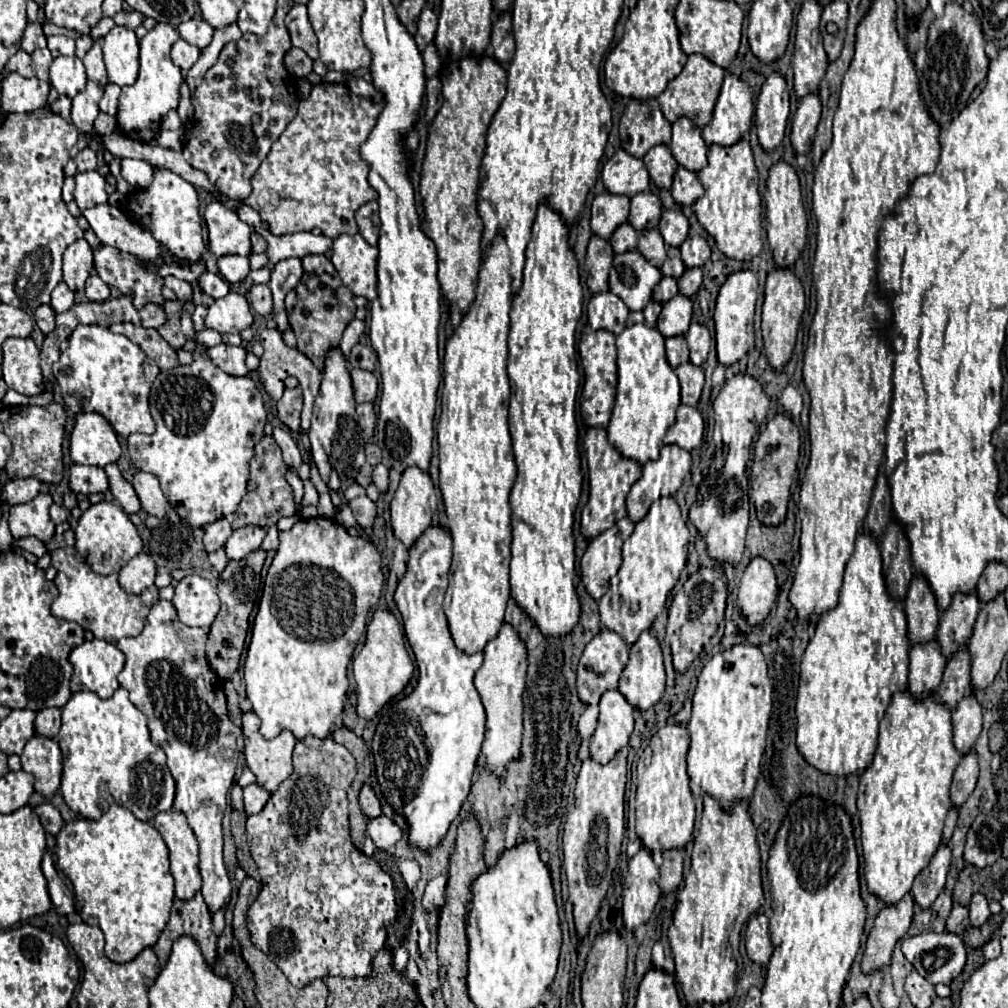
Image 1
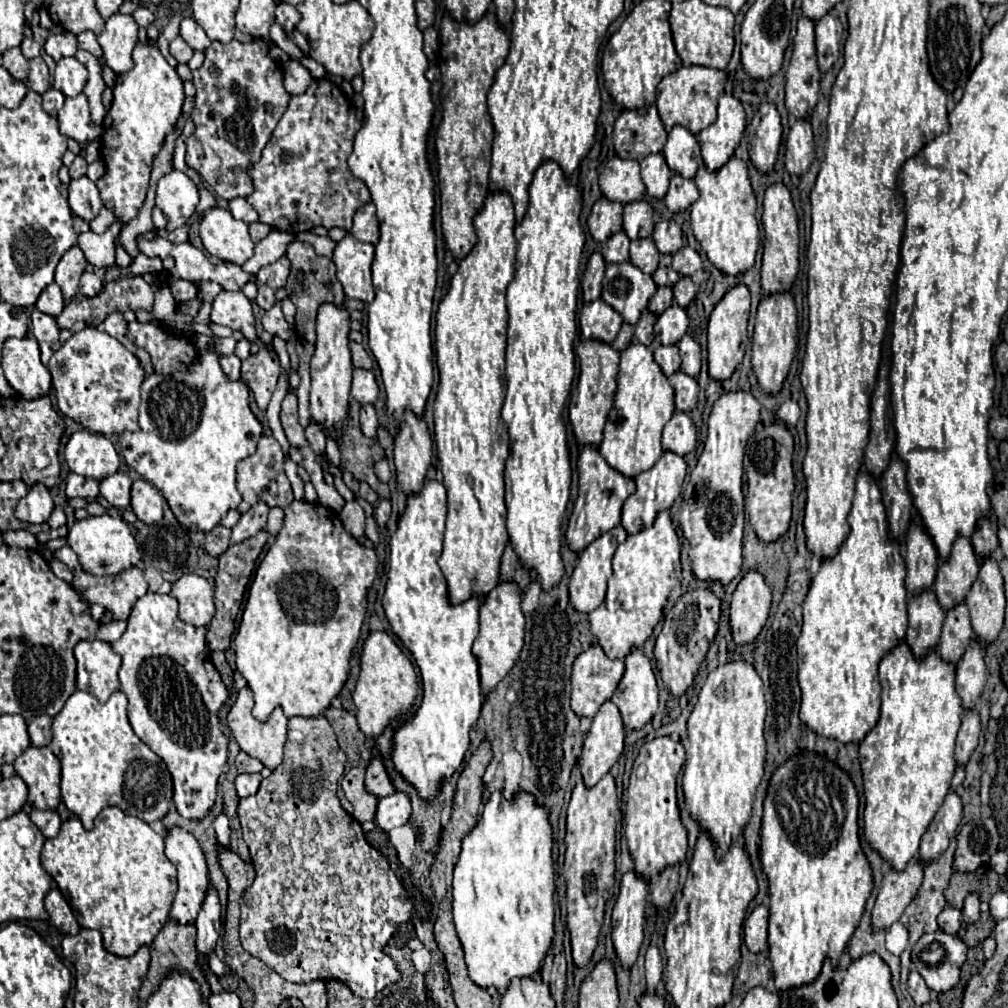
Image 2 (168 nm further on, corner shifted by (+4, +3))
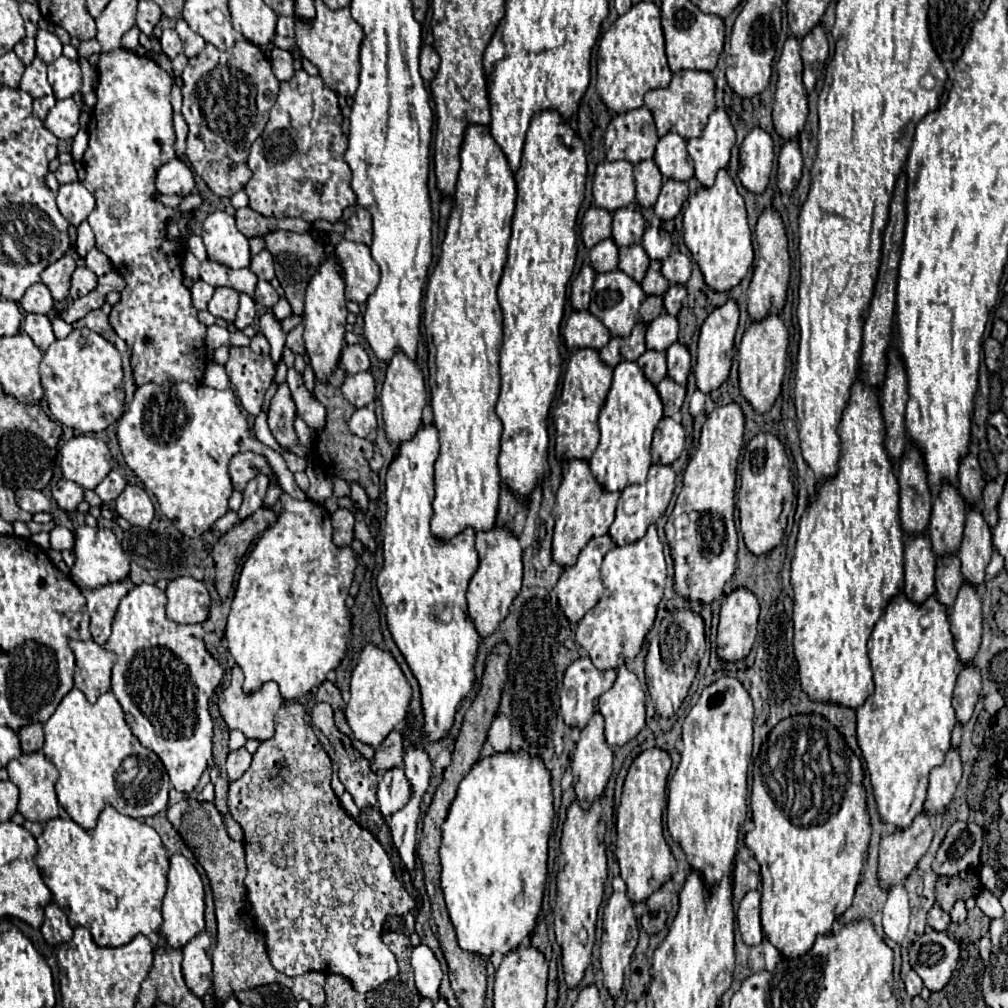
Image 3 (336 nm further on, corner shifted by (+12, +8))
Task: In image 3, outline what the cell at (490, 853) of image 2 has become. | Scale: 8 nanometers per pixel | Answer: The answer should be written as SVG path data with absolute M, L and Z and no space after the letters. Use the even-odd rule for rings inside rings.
M504 751L504 753L494 753L490 757L480 757L468 775L460 781L456 797L450 805L448 817L442 823L442 845L440 845L440 861L442 861L442 891L444 899L448 905L448 913L452 919L452 925L458 935L458 943L462 949L480 953L484 957L490 957L494 951L500 951L506 955L508 951L516 949L522 939L526 939L536 925L538 911L542 907L542 893L546 887L546 859L548 859L548 839L552 833L552 817L554 817L554 807L552 807L552 785L550 785L550 771L546 769L544 761L538 755L528 755L526 751Z

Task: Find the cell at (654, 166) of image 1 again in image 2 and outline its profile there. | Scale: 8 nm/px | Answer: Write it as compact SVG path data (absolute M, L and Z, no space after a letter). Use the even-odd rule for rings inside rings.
M660 152L650 154L640 162L640 168L642 168L642 180L646 184L646 192L654 198L664 198L672 176L664 156Z

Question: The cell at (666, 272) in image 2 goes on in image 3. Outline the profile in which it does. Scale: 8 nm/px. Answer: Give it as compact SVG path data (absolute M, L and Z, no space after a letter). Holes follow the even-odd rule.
M660 261L650 263L650 269L648 269L648 273L646 273L646 277L642 279L640 285L642 285L646 295L660 295L662 297L668 291L670 283L660 273Z

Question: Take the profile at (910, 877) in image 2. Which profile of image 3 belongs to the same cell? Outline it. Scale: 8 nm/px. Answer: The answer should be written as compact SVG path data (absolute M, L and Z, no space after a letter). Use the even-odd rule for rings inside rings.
M922 811L914 817L910 827L888 833L880 843L880 865L878 875L884 887L896 885L906 879L912 867L928 851L934 837L932 817Z

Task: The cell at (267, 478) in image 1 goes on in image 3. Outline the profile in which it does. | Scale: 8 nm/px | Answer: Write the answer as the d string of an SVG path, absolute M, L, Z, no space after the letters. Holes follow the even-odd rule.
M246 451L246 453L236 453L230 461L230 477L234 489L242 491L250 479L254 479L260 471L268 471L268 477L274 477L274 471L270 469L268 461L264 455Z

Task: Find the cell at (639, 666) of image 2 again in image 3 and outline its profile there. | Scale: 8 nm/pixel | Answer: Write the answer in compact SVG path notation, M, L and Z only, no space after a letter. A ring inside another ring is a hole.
M626 665L618 667L616 673L618 677L614 681L614 687L598 699L598 711L604 717L604 737L610 747L622 747L628 741L632 741L644 729L644 719L646 719L646 699L644 699L646 695L642 691L640 681Z

